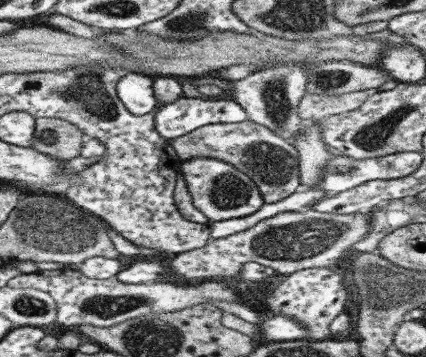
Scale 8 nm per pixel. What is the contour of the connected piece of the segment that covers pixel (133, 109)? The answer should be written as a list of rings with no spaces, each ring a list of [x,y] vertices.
[[[127,73],[116,84],[116,92],[125,108],[135,116],[143,116],[157,108],[153,93],[153,78],[139,73]]]

